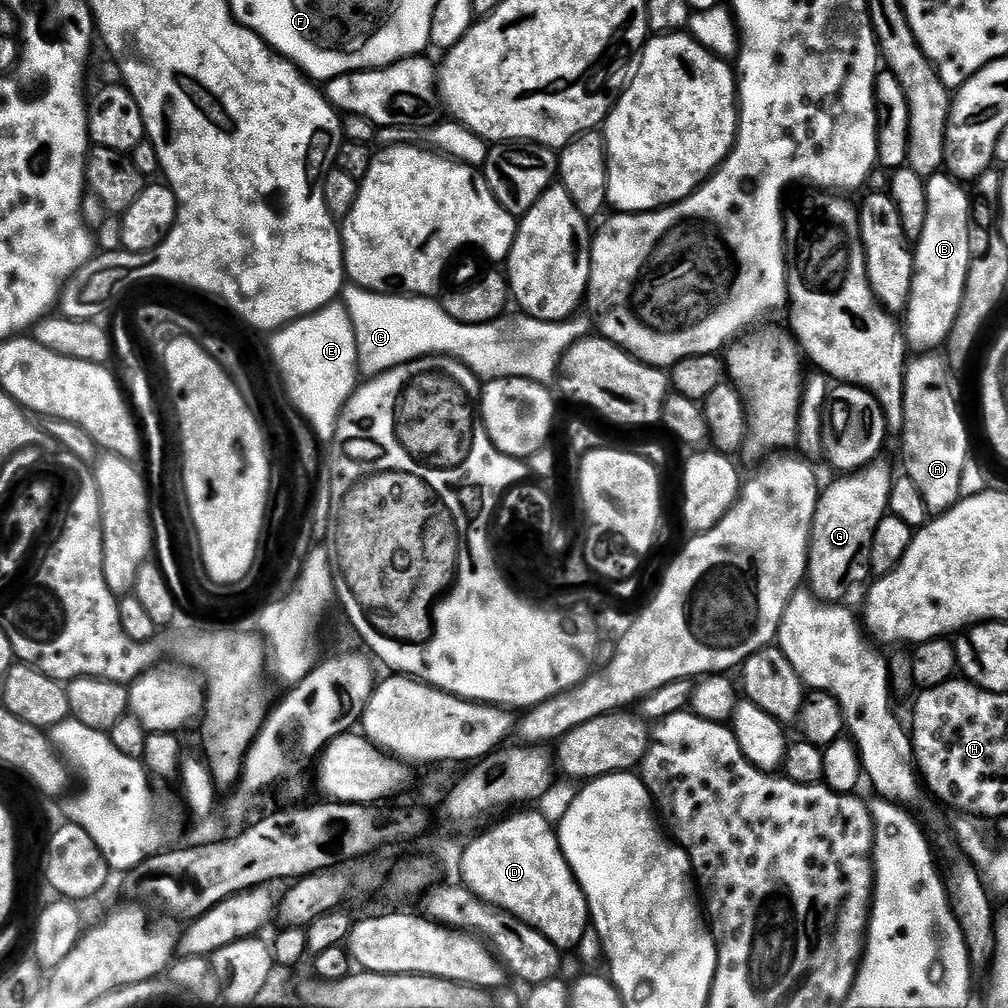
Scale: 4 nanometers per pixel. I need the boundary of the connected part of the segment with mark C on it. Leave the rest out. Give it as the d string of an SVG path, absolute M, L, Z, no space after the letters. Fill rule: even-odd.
M351 282L345 285L342 302L355 330L358 370L366 378L424 356L444 355L462 361L477 379L484 382L528 379L546 386L555 381L566 349L588 332L580 318L559 322L540 319L530 322L530 317L527 320L504 319L491 328L460 323L446 314L443 305L431 297L374 292Z

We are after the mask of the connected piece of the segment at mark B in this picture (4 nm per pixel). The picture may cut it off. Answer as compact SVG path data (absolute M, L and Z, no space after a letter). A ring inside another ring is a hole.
M937 174L926 180L926 222L919 240L914 244L912 288L909 291L906 315L908 321L903 321L902 331L906 337L909 349L920 354L928 354L945 343L958 318L958 310L962 306L962 298L966 290L966 278L974 259L972 252L972 228L974 229L974 200L968 197L963 183L951 174Z

